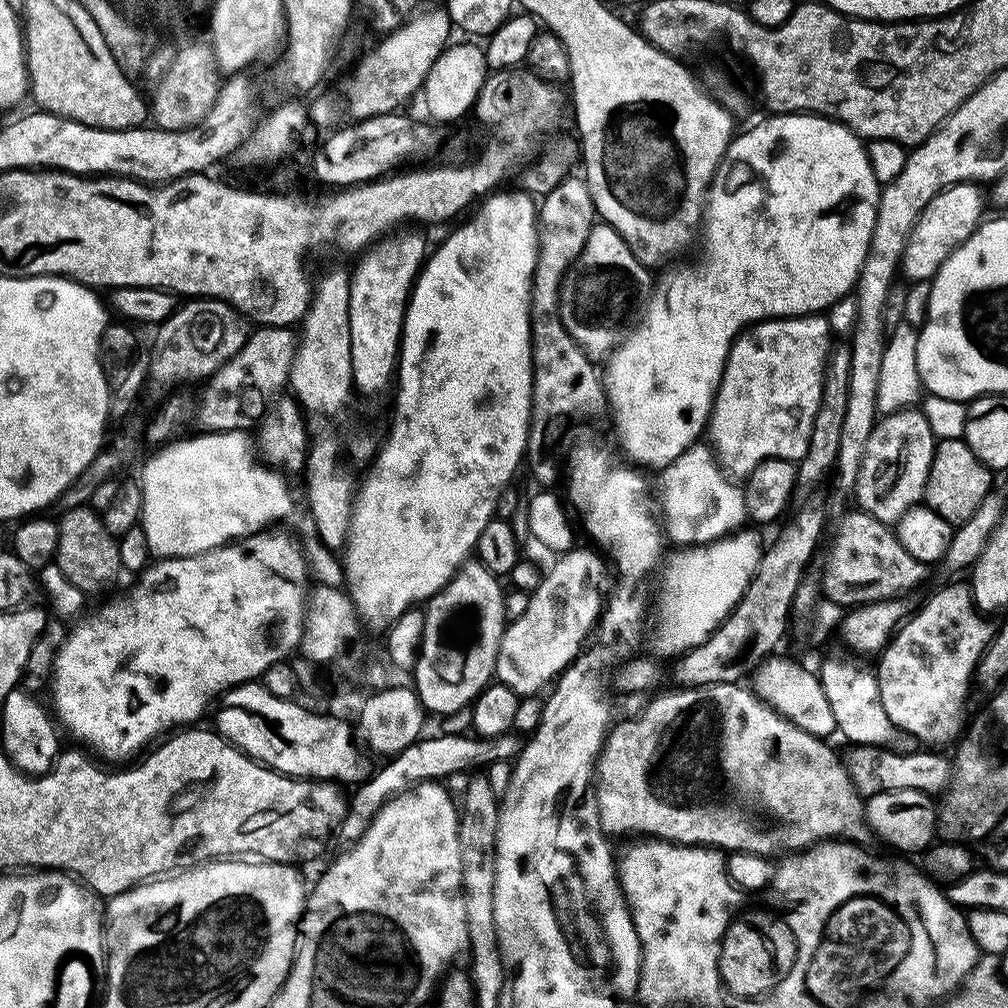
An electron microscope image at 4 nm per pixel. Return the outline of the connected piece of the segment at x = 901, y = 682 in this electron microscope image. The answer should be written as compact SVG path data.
M967 583L952 584L949 588L934 593L917 616L909 615L884 645L878 656L880 669L877 670L876 676L874 672L875 683L876 680L880 683L878 704L886 710L888 720L899 731L901 728L920 740L933 740L936 744L942 743L943 740L955 741L961 735L966 724L964 703L968 700L968 683L973 683L976 664L992 643L994 635L994 624L983 620L979 615L983 616L972 600L971 587Z

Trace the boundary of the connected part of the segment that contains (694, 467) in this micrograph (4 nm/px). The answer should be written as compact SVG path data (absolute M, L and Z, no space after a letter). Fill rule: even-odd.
M707 443L693 444L678 454L674 462L659 469L657 476L660 476L656 480L656 496L660 499L662 532L676 546L695 546L723 540L743 525L740 523L745 523L748 511L744 505L743 487L725 475ZM675 480L680 480L684 488L676 488Z

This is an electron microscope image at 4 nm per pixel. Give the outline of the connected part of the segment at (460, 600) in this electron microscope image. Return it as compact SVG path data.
M472 558L461 564L455 576L441 588L431 600L427 601L424 613L424 633L420 639L420 655L416 658L414 691L420 703L429 713L437 712L448 716L469 707L476 697L488 687L496 670L496 659L500 643L504 637L505 589L500 589L501 581L479 559Z

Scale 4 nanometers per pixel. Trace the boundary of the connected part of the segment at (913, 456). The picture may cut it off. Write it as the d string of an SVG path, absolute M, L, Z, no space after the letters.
M889 411L873 424L870 438L866 438L866 450L854 489L854 497L860 503L857 505L889 526L895 525L906 510L923 501L926 478L930 474L934 447L930 422L923 411L908 411Z

